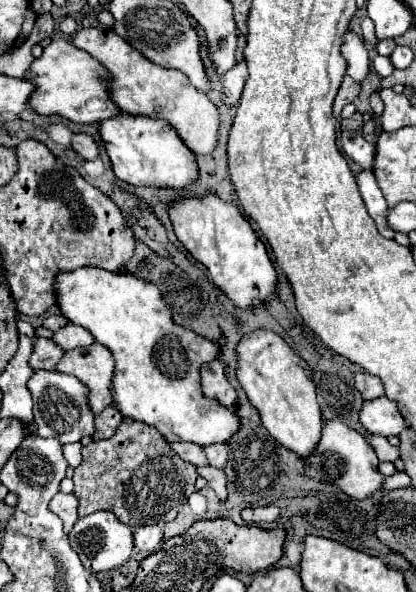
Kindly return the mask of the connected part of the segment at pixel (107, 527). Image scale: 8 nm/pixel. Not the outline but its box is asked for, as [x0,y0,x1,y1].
[70,512,134,572]

